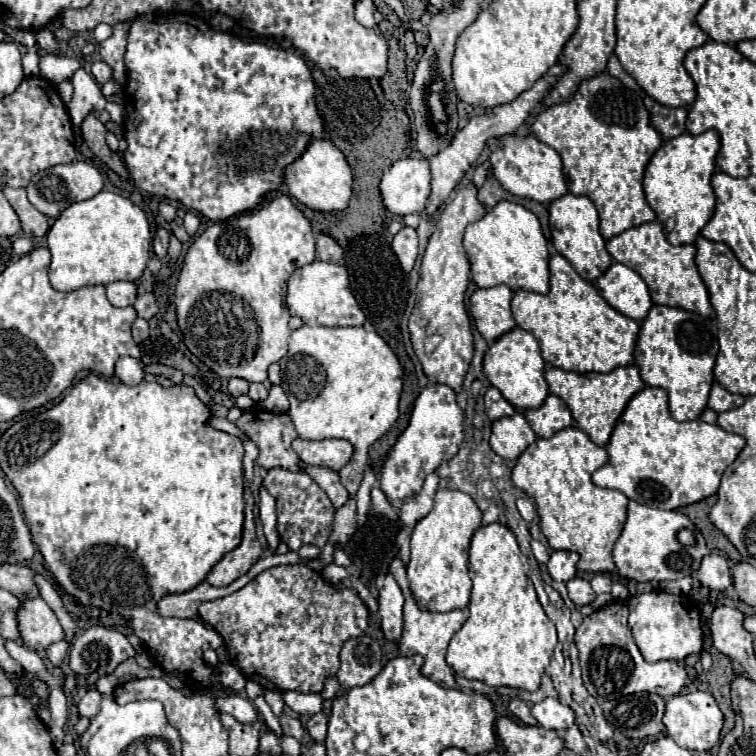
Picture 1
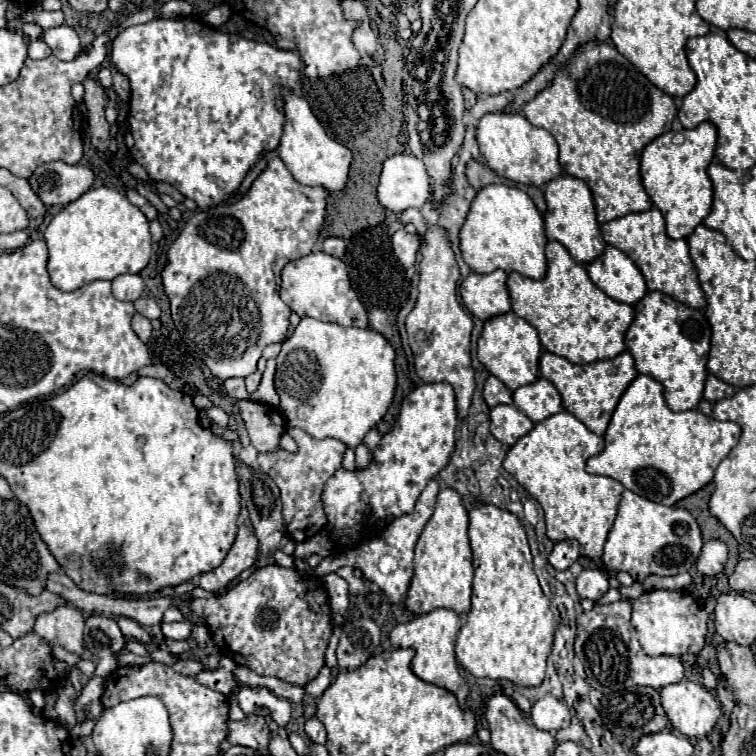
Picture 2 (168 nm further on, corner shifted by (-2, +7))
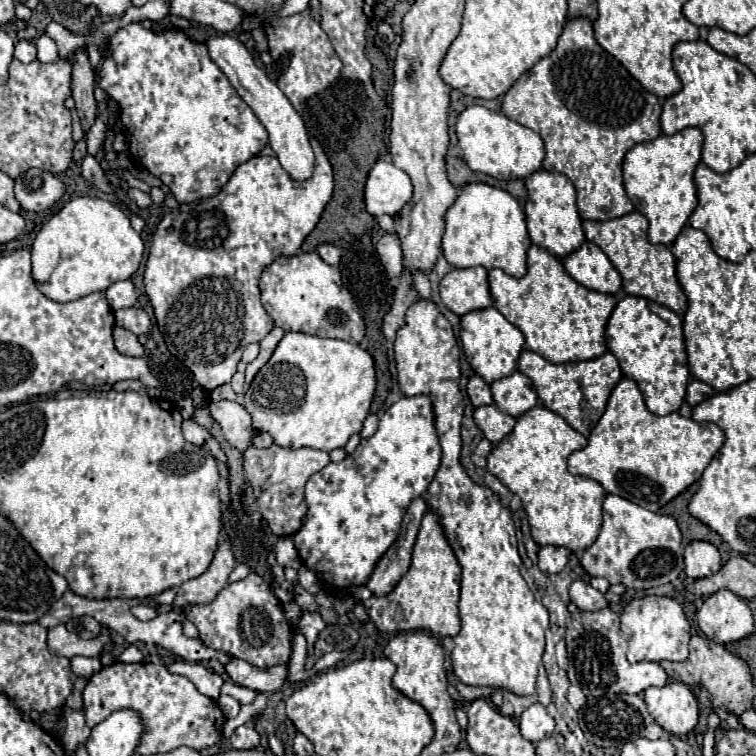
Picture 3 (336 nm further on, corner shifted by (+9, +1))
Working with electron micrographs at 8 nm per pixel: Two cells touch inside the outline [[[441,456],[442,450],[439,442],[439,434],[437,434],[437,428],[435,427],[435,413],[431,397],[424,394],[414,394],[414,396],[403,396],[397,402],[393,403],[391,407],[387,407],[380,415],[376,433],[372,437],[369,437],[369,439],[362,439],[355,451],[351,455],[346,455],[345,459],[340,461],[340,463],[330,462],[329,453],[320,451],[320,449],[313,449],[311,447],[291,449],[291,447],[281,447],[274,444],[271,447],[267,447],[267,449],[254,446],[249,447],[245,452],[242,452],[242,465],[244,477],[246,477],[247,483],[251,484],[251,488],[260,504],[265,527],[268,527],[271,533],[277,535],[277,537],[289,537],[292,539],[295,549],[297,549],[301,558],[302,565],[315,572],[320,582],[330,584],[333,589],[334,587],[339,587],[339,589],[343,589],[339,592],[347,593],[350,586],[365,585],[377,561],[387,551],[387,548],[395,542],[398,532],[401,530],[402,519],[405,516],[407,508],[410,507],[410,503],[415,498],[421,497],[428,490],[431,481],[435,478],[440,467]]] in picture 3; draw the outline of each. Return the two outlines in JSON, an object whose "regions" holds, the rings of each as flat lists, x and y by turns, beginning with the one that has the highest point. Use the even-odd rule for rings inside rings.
{"regions":[[[414,394,414,396,403,396,397,402,393,403,391,407,387,407,383,413,381,413,377,431,369,439,362,439,359,445,357,445,355,451,351,455,346,455,343,461,340,463,329,462,325,468,321,469,319,473,311,476,305,485,305,501,307,503,307,515,305,522,298,531,296,531,290,539,295,544,295,549,301,558,302,565,311,569,311,571,317,574,317,578,320,582,326,582,331,587,339,587,339,592,347,593,350,586,365,585,367,578,371,576,371,573,380,559,383,556,387,548,395,542,398,532,402,527,402,519,405,516,407,508,410,507,410,503,417,497,421,497,426,490,428,490,431,481,435,478,437,471,441,464,442,450,439,442,439,434,437,434,437,428,435,427,435,413,433,410,433,402,429,395]],[[274,444,267,449,251,446,242,452,244,477,251,484,260,504,265,527,273,535,290,538,303,525,307,515,305,485,311,476,319,473,329,462,329,453,311,447,291,449]]]}

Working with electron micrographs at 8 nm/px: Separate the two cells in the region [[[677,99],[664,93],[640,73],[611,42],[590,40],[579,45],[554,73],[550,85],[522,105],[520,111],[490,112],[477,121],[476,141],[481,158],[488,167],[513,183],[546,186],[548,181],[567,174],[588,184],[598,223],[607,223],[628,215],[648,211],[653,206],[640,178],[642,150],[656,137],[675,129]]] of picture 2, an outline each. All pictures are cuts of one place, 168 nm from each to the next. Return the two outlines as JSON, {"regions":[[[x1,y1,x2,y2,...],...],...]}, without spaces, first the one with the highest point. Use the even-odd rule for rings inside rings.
{"regions":[[[590,40,579,45,565,63,554,73,550,85,522,105,520,113,536,127,546,129,556,139,558,159,563,174,588,184,592,193,598,223,607,223,628,215,648,211,653,206,640,178,642,150,656,137,675,129,677,99,664,93,640,73,611,42]],[[502,110,482,115,477,121,476,141,484,163,488,164,496,175,513,183,541,188,546,186,548,181,563,174,556,139,546,129,532,125,520,111,505,113]]]}

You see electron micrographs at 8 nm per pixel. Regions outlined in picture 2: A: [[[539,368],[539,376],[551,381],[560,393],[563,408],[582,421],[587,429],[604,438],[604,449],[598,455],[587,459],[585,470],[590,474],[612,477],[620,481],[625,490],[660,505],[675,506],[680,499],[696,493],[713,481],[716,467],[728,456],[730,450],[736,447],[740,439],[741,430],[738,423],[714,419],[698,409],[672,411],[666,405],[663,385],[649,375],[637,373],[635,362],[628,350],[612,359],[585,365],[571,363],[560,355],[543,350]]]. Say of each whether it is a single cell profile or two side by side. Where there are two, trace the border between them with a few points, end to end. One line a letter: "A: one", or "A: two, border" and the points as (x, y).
A: two, border (639, 374), (619, 397), (603, 435)

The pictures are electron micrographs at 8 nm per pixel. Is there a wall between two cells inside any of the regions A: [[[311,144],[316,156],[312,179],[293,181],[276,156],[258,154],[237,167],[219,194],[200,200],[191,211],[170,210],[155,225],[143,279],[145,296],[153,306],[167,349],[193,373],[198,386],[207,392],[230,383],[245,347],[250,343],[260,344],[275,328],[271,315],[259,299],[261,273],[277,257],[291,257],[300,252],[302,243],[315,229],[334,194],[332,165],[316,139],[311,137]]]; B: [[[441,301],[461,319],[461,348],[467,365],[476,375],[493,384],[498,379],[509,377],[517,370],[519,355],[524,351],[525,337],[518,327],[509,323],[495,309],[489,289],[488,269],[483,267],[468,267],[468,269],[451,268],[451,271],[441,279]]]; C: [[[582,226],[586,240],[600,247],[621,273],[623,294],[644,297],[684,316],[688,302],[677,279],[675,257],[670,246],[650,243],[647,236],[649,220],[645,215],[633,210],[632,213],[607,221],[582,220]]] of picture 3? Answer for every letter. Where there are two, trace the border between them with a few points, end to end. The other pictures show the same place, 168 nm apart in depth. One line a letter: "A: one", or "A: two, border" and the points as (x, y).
A: one
B: two, border (493, 306), (471, 310), (460, 317)
C: one

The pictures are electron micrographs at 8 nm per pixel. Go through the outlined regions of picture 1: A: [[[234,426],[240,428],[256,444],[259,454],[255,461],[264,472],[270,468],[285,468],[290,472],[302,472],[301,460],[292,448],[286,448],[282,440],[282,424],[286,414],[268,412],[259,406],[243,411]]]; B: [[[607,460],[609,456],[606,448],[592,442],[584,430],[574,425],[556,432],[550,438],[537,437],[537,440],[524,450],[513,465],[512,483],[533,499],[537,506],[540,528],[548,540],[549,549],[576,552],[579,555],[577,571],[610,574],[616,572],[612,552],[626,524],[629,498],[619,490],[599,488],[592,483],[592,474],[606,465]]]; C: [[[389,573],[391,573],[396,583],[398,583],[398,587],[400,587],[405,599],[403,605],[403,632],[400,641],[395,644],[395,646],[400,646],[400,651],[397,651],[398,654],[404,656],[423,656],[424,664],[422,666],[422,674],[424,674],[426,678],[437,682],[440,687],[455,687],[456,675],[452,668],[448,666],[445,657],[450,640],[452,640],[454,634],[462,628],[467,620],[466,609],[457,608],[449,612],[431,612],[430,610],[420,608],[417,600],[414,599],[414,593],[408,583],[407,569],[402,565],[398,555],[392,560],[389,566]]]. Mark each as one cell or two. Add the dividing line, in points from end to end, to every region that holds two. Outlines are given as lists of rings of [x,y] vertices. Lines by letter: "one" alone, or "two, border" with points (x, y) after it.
A: one
B: one
C: one

